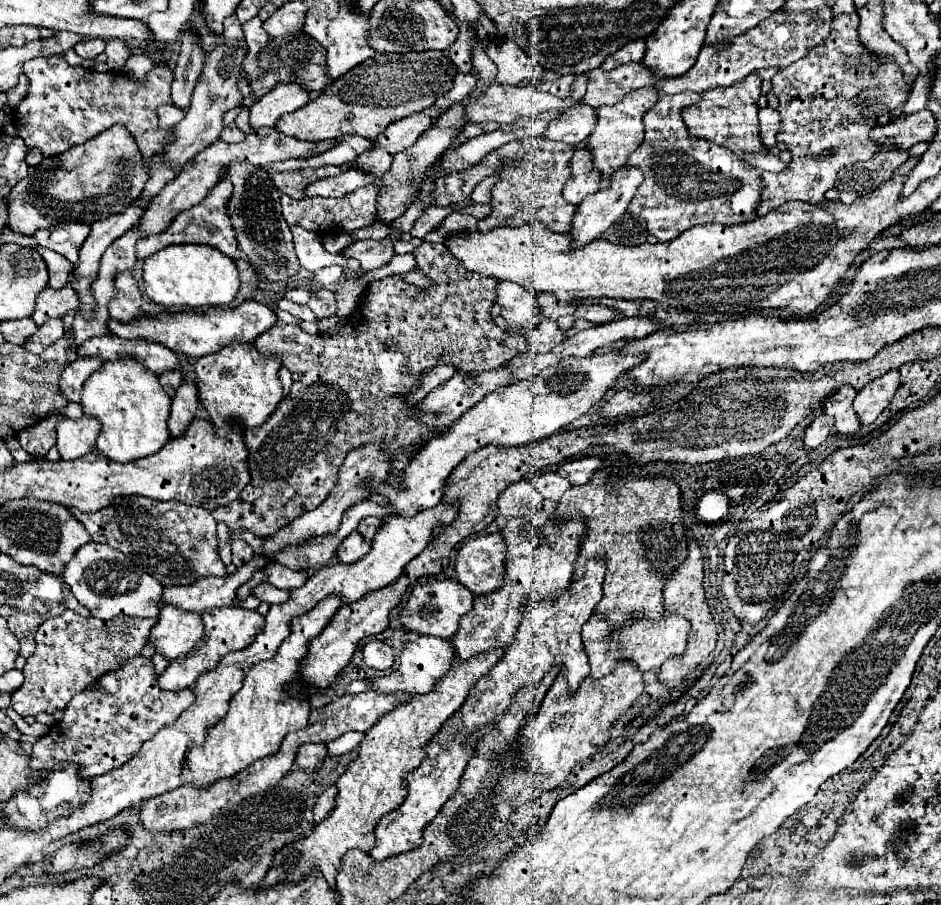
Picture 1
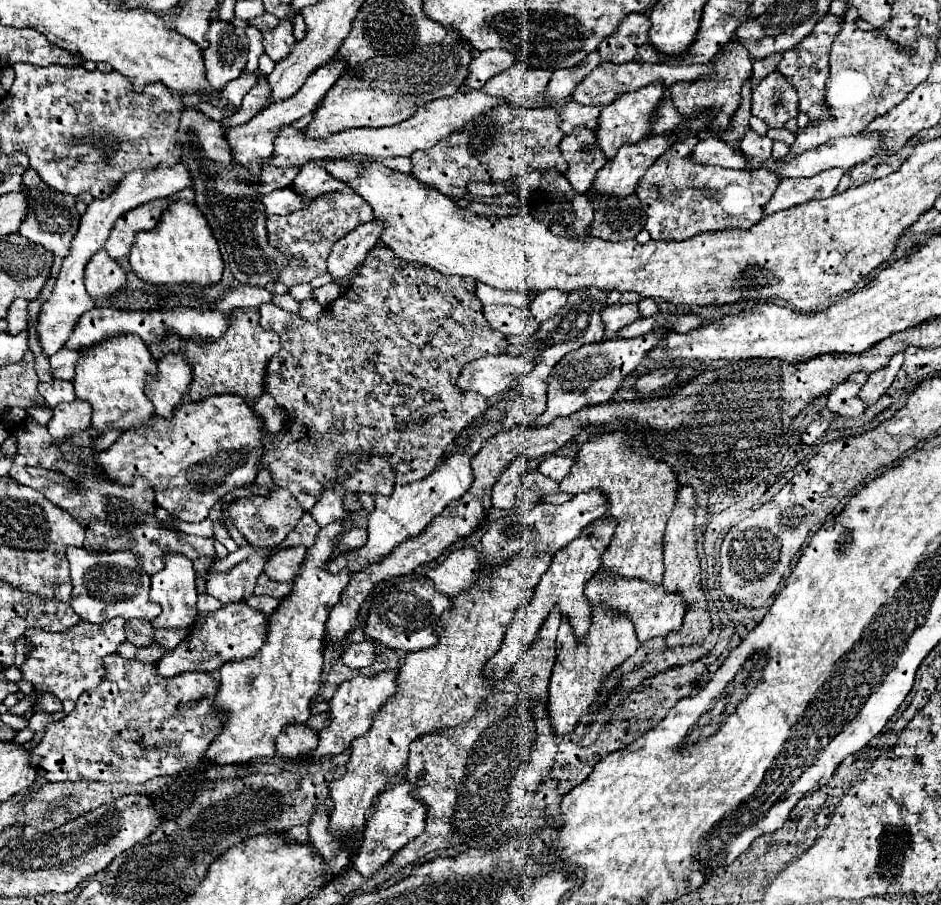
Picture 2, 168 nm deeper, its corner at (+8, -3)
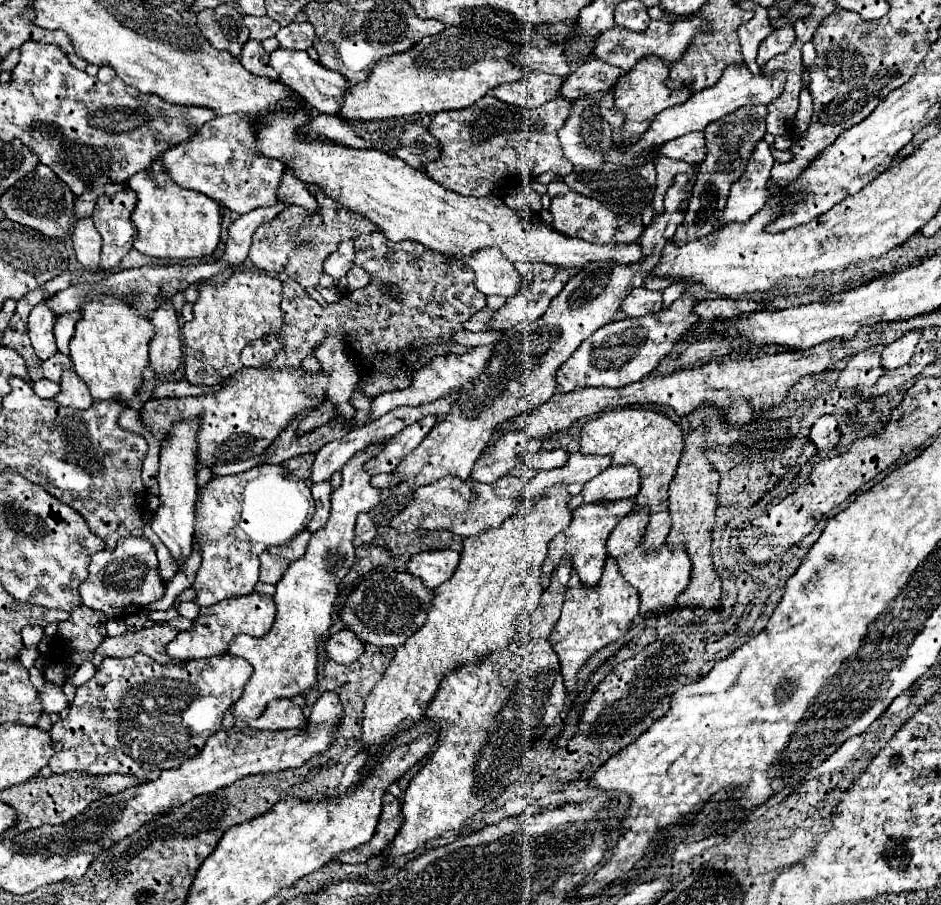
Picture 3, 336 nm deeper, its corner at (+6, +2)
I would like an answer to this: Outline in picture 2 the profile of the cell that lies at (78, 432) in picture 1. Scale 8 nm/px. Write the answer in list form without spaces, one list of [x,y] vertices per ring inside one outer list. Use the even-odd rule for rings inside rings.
[[[75,399],[67,405],[57,405],[53,419],[47,423],[47,429],[53,437],[55,445],[61,445],[71,433],[89,429],[91,423],[91,405]]]

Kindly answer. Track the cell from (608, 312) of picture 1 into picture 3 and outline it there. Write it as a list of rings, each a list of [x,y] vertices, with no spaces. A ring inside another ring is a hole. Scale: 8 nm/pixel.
[[[633,288],[633,292],[623,300],[623,312],[627,316],[647,316],[657,314],[663,310],[663,292],[661,290],[647,290],[647,288]]]

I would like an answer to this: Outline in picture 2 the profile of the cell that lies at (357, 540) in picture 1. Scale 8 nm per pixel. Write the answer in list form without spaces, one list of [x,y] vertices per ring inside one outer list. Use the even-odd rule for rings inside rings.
[[[351,529],[351,531],[347,531],[347,533],[343,533],[343,535],[339,537],[337,549],[339,549],[341,553],[351,551],[351,549],[359,549],[359,547],[365,545],[365,541],[367,541],[367,531],[365,531],[365,529]]]

